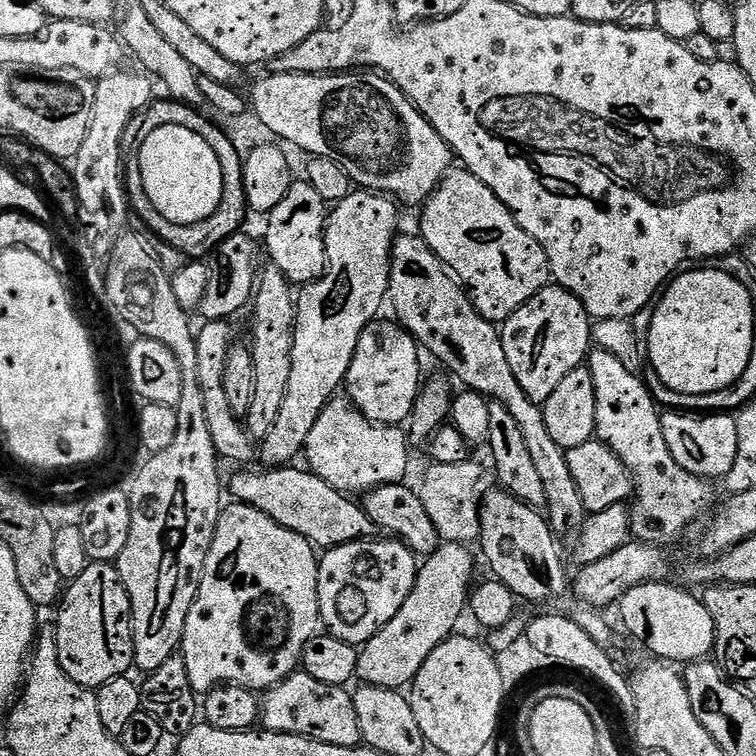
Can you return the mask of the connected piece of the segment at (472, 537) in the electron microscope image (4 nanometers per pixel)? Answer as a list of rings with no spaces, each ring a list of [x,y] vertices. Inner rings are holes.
[[[471,459],[454,462],[454,466],[433,463],[424,476],[424,485],[419,485],[422,506],[426,506],[426,514],[430,514],[430,522],[434,522],[441,541],[467,545],[479,541],[480,502],[486,485],[479,466],[472,463]]]

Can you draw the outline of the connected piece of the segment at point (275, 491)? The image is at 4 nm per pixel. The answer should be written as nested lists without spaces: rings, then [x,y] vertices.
[[[296,467],[240,472],[232,480],[231,499],[262,510],[262,514],[274,518],[278,526],[286,526],[286,530],[302,534],[302,538],[320,550],[337,548],[355,540],[370,540],[377,535],[376,524],[370,522],[366,510],[357,501],[355,504],[351,495],[334,490],[330,482],[318,478],[311,470]]]

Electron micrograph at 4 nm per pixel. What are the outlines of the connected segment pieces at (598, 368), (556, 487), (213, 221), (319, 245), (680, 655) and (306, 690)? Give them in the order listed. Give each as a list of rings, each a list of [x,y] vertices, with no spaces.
[[[599,347],[589,355],[586,367],[594,378],[596,436],[618,454],[632,476],[636,500],[636,505],[633,503],[630,508],[632,536],[639,543],[667,549],[668,544],[683,538],[684,531],[708,507],[711,509],[717,503],[716,492],[712,489],[715,487],[674,462],[674,454],[670,454],[666,438],[662,438],[661,409],[639,375],[626,370],[618,358]]]
[[[400,234],[393,240],[392,273],[387,299],[390,308],[392,304],[396,311],[395,319],[406,331],[411,332],[427,355],[429,352],[437,356],[464,383],[465,389],[479,392],[489,401],[502,402],[502,406],[514,414],[514,419],[526,437],[530,458],[546,489],[546,519],[557,537],[575,537],[584,526],[586,513],[582,494],[578,494],[578,485],[574,482],[574,474],[570,474],[567,451],[560,448],[554,438],[550,438],[543,407],[534,403],[526,390],[518,386],[514,370],[510,370],[510,362],[506,362],[506,350],[502,350],[500,328],[474,307],[471,296],[460,281],[445,268],[419,235]]]
[[[231,139],[228,148],[224,148],[224,152],[228,152],[228,196],[222,194],[222,202],[218,206],[218,210],[214,214],[210,214],[210,218],[206,218],[197,224],[175,224],[170,222],[170,218],[165,218],[163,214],[158,214],[158,210],[154,206],[154,202],[150,202],[150,194],[146,194],[146,186],[142,182],[142,170],[140,169],[139,159],[132,158],[132,161],[125,163],[122,168],[122,177],[124,183],[124,191],[127,192],[127,203],[130,205],[131,211],[149,228],[151,235],[162,243],[168,243],[174,249],[181,251],[192,262],[204,262],[209,259],[219,248],[223,240],[229,240],[231,236],[237,235],[241,231],[240,223],[244,220],[244,212],[249,211],[246,202],[246,190],[244,189],[244,162],[242,152],[235,139]]]
[[[296,182],[286,198],[282,198],[282,202],[278,202],[278,206],[274,206],[274,210],[267,213],[268,233],[264,236],[263,247],[266,249],[267,259],[268,256],[272,259],[269,260],[271,267],[277,268],[288,279],[289,284],[310,285],[328,267],[324,228],[328,225],[329,211],[329,205],[314,190],[314,186],[307,182]]]
[[[668,583],[639,584],[620,599],[618,611],[621,622],[628,627],[627,635],[641,640],[656,655],[653,657],[676,666],[687,666],[711,657],[716,647],[716,631],[710,610],[706,610],[699,595],[691,596]]]
[[[303,670],[293,672],[275,688],[267,689],[262,700],[262,724],[269,732],[298,734],[318,742],[330,742],[330,746],[355,748],[361,743],[352,692],[338,684],[326,686],[326,682],[310,678]]]

